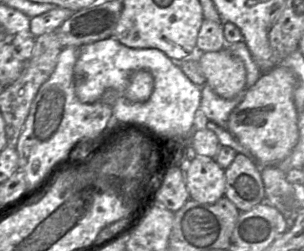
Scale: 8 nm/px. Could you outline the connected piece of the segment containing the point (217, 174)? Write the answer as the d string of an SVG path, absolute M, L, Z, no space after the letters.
M193 155L182 169L192 200L214 204L225 195L225 170L215 159Z

